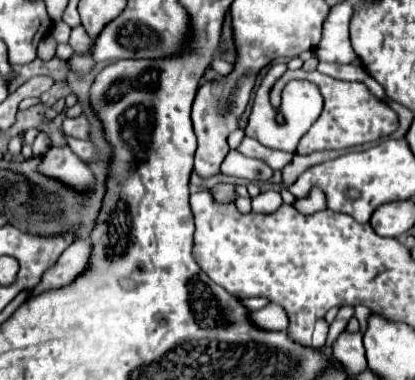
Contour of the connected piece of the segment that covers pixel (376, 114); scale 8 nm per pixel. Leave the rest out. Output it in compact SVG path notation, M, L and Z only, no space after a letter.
M302 69L286 71L276 81L276 85L273 86L272 93L270 93L270 99L272 99L272 105L275 108L280 106L282 89L292 79L306 79L310 83L314 83L324 97L324 109L322 109L320 117L314 121L314 125L308 129L308 133L300 139L298 149L296 149L298 155L306 155L306 153L312 153L312 151L326 149L347 149L362 145L362 143L370 143L370 141L380 139L382 135L390 135L398 125L396 113L382 99L376 99L364 83L338 81L338 79L332 79L332 77L322 75L318 71L312 71L312 73L306 73Z

